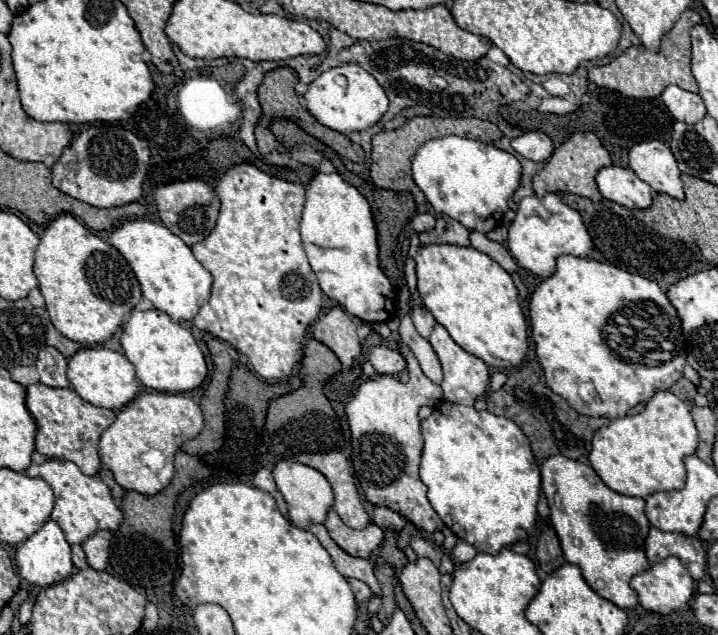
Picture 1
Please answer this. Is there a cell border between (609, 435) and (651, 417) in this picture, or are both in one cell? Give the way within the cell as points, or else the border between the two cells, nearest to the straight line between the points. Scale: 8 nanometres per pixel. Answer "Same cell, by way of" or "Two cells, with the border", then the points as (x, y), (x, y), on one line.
Same cell, by way of (615, 438), (634, 439)

